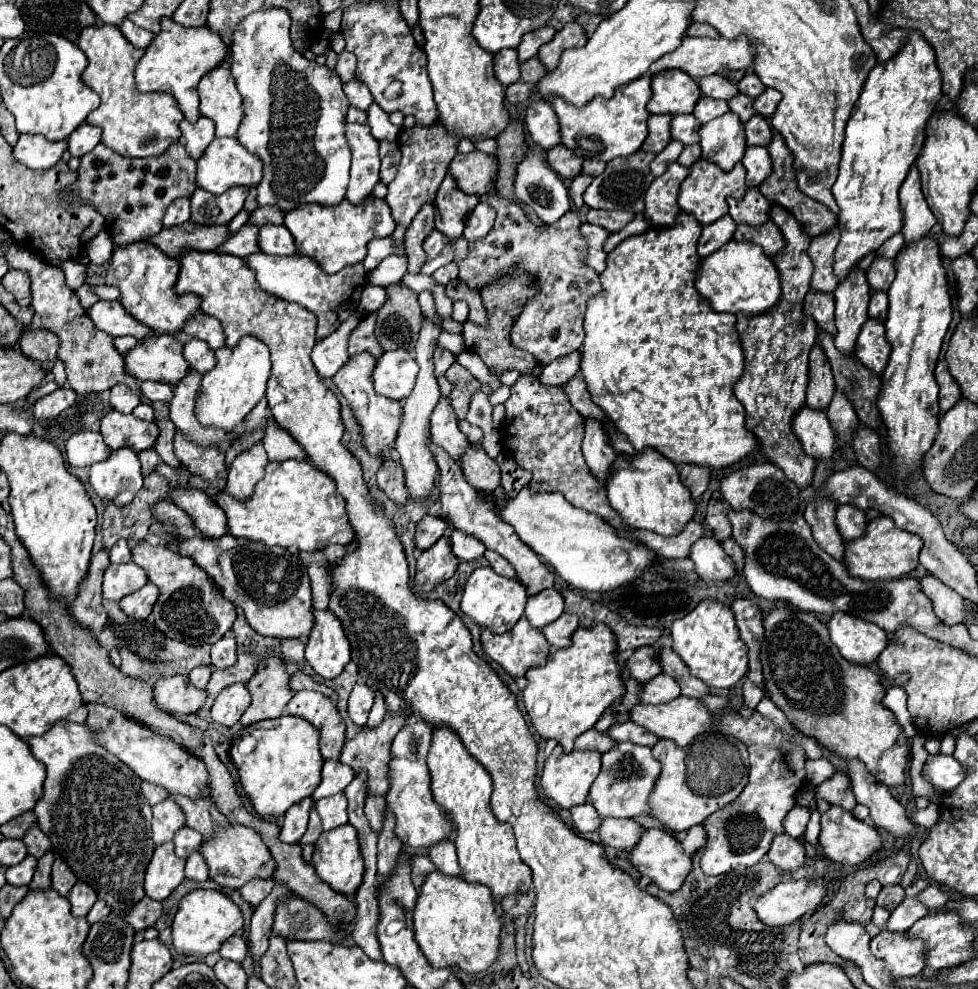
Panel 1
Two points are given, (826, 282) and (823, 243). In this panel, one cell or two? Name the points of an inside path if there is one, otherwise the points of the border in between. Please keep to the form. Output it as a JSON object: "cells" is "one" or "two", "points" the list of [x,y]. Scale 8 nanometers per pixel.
{"cells":"one","points":[[818,281],[821,260]]}

